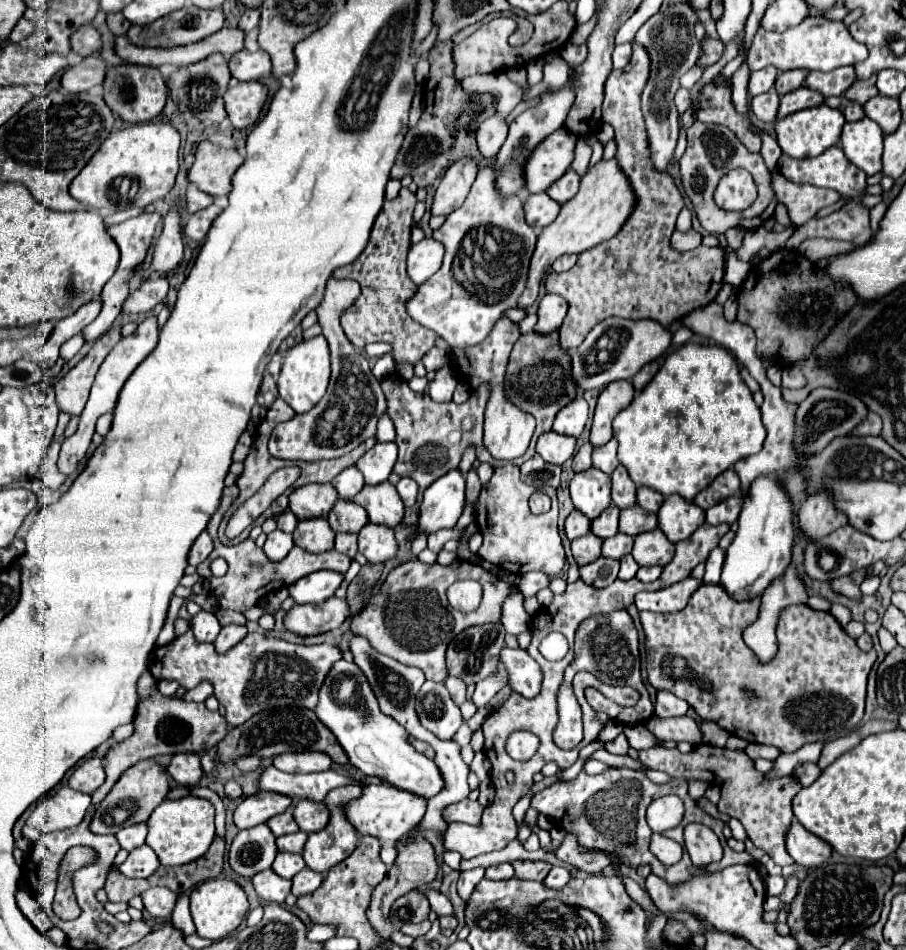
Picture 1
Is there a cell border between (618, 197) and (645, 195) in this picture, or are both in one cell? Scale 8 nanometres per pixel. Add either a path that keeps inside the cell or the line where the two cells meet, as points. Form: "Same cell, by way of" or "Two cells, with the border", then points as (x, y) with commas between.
Two cells, with the border (613, 237), (620, 231), (620, 228), (622, 228), (635, 206), (635, 196), (630, 186), (630, 181), (624, 176), (624, 173), (621, 173), (615, 159)

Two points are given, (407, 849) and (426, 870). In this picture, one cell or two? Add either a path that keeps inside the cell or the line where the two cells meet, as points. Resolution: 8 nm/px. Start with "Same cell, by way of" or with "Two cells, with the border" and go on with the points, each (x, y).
Same cell, by way of (418, 857)

